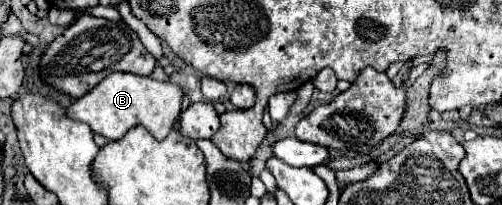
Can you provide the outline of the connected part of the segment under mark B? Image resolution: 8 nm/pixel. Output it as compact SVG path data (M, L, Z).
M113 72L107 78L103 78L93 90L89 90L85 96L75 100L65 114L73 120L81 120L89 124L89 128L95 134L105 136L109 142L121 140L127 134L127 130L135 126L143 126L145 130L151 132L155 140L163 140L179 120L181 98L183 98L183 90L177 84L159 82L149 76L143 78L137 74Z

